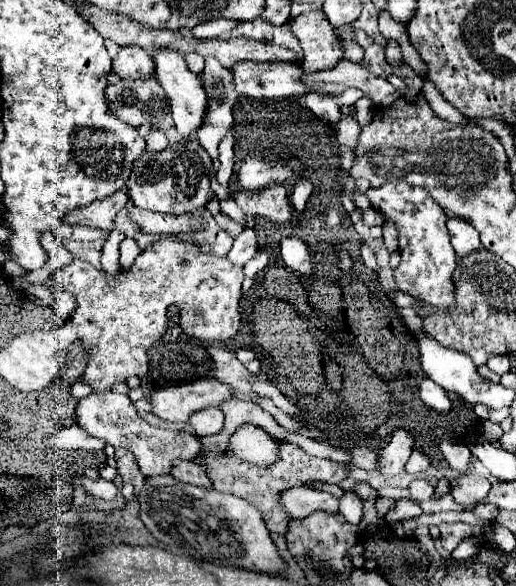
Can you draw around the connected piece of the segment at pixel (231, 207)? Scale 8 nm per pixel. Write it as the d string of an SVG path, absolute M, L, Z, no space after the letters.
M229 199L229 201L221 201L221 209L223 209L231 219L235 219L237 223L243 223L243 221L245 221L243 211L237 207L237 203L235 203L233 199Z

